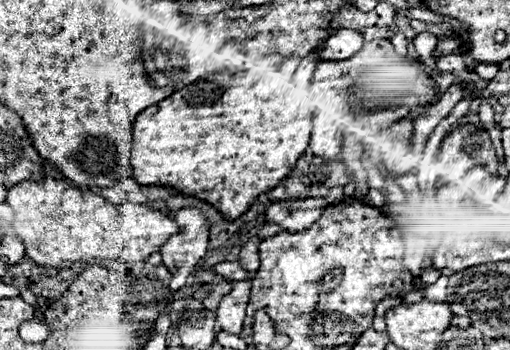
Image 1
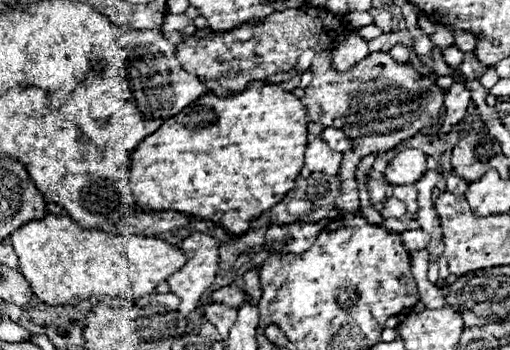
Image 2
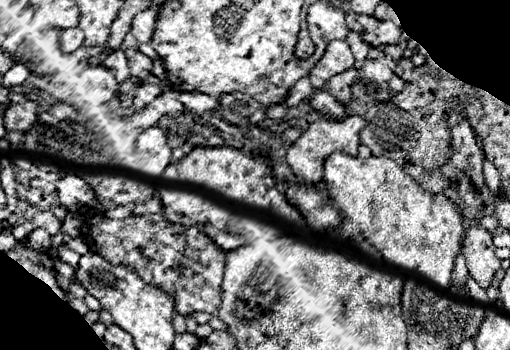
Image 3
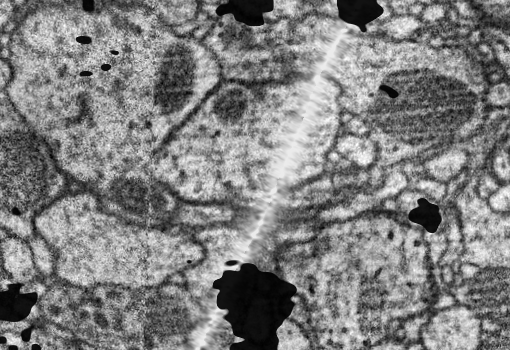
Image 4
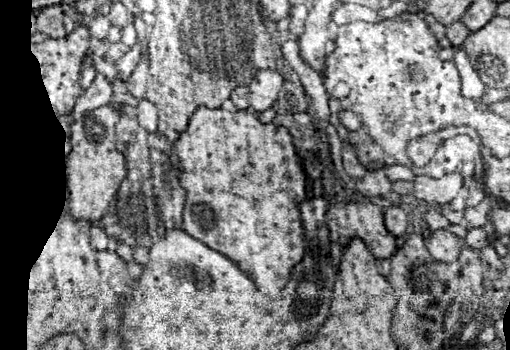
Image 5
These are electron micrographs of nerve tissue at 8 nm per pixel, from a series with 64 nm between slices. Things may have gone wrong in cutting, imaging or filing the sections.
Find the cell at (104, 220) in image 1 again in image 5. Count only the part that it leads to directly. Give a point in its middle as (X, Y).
(356, 343)

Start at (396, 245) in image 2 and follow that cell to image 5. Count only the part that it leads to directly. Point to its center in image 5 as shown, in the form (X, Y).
(387, 71)

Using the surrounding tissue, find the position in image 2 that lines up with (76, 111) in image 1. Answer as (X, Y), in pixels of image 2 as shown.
(73, 148)

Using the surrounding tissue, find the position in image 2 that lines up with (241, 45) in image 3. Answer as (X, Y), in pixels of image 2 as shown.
(323, 290)

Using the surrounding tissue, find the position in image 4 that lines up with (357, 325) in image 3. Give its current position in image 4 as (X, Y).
(68, 99)

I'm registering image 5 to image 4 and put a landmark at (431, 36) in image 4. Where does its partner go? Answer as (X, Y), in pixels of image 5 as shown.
(146, 22)

